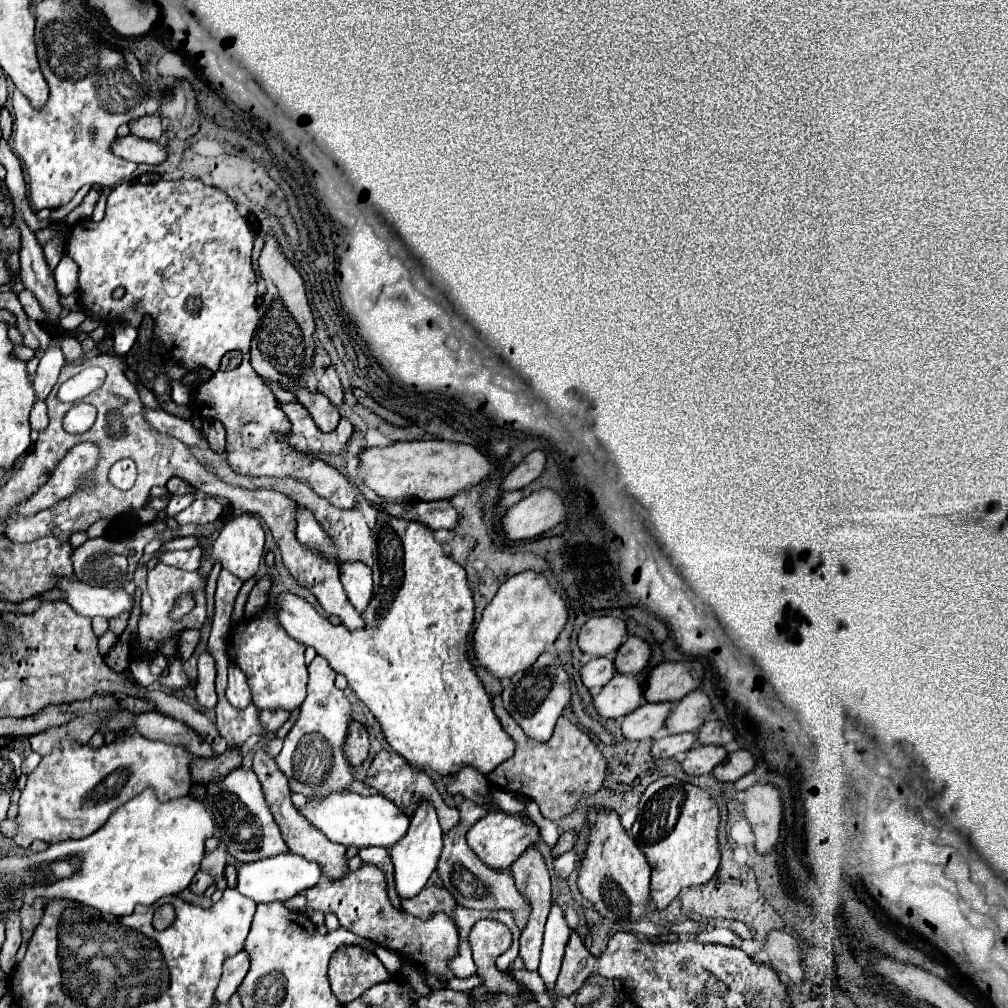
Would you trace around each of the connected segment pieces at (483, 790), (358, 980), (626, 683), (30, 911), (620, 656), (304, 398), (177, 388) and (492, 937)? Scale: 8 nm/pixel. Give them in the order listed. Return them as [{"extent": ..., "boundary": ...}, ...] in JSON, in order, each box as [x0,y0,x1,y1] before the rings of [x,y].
[{"extent":[443,768,499,812],"boundary":[[[465,768],[453,778],[443,778],[443,782],[449,794],[463,794],[467,800],[473,800],[475,804],[487,804],[487,812],[499,810],[491,802],[491,786],[487,778],[483,778],[475,768]]]},{"extent":[329,946,391,1004],"boundary":[[[339,946],[329,964],[331,990],[341,1004],[359,998],[369,986],[391,980],[391,974],[373,952],[361,946]]]},{"extent":[593,674,645,718],"boundary":[[[615,674],[597,696],[593,696],[593,706],[603,718],[623,718],[635,708],[639,708],[645,700],[641,700],[641,684],[633,676]]]},{"extent":[15,900,43,963],"boundary":[[[39,900],[37,904],[33,904],[33,908],[23,908],[23,910],[19,911],[19,915],[21,919],[21,936],[23,936],[23,942],[21,942],[15,956],[16,963],[25,956],[27,944],[29,944],[29,940],[31,940],[35,928],[37,928],[39,922],[41,922],[41,916],[43,916],[43,902]]]},{"extent":[613,636,651,674],"boundary":[[[627,636],[627,640],[617,650],[613,664],[619,674],[637,674],[647,666],[649,656],[651,648],[645,640],[637,636]]]},{"extent":[291,384,339,432],"boundary":[[[293,384],[291,392],[297,394],[297,400],[309,410],[309,414],[313,416],[313,420],[317,420],[317,426],[323,432],[331,432],[333,428],[337,428],[339,424],[339,410],[333,408],[329,404],[329,400],[325,400],[323,394],[311,394],[307,388],[299,388]]]},{"extent":[171,382,191,404],"boundary":[[[173,382],[173,392],[171,398],[175,404],[189,404],[191,400],[191,390],[187,386],[183,386],[181,382]]]},{"extent":[469,920,525,996],"boundary":[[[479,920],[469,932],[469,946],[477,964],[477,974],[485,980],[485,988],[489,992],[509,992],[511,996],[519,996],[525,990],[513,980],[511,974],[499,972],[493,964],[493,960],[511,944],[511,931],[496,920]]]}]

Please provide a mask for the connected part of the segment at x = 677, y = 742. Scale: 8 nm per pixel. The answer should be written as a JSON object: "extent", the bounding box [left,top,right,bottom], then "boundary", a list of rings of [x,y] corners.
{"extent":[651,732,697,758],"boundary":[[[695,732],[687,734],[675,734],[675,736],[665,736],[661,740],[655,740],[651,746],[651,756],[653,758],[675,758],[679,754],[685,754],[689,748],[697,744]]]}

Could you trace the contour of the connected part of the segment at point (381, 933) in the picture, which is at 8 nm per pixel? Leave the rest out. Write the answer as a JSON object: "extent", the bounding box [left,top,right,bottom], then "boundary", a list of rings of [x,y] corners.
{"extent":[305,864,459,980],"boundary":[[[365,864],[357,872],[349,872],[343,880],[335,882],[321,880],[319,884],[315,884],[315,888],[305,892],[305,898],[309,914],[333,912],[345,930],[365,940],[371,940],[383,948],[389,948],[403,958],[409,958],[409,962],[423,966],[431,974],[443,976],[443,980],[453,978],[453,974],[447,968],[447,960],[453,958],[459,944],[459,934],[453,920],[449,920],[449,916],[439,912],[431,920],[423,922],[417,920],[415,916],[409,916],[407,912],[395,910],[391,900],[387,898],[385,876],[377,866]]]}

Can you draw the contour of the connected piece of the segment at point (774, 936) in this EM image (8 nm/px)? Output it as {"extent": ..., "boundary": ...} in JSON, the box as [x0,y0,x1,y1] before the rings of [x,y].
{"extent":[763,930,805,982],"boundary":[[[779,930],[769,932],[763,950],[771,960],[771,966],[779,974],[785,974],[793,982],[803,980],[803,972],[805,972],[805,968],[801,964],[803,954],[801,954],[801,950],[797,946],[797,940],[791,934],[779,932]]]}

